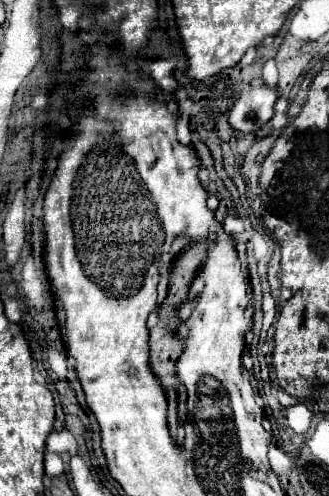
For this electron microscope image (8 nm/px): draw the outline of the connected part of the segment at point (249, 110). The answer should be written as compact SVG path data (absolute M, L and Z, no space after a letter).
M251 87L241 91L239 101L233 105L229 123L239 131L257 131L273 117L277 91L271 87Z

